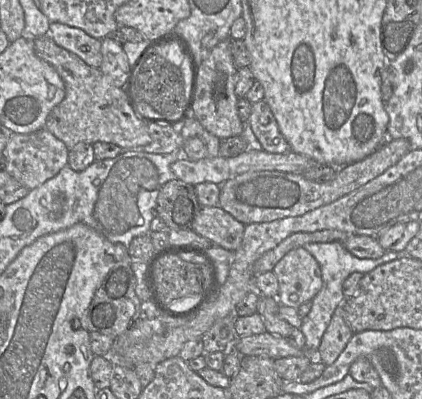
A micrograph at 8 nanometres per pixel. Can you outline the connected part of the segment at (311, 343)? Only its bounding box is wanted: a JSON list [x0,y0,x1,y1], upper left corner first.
[300,241,404,357]

